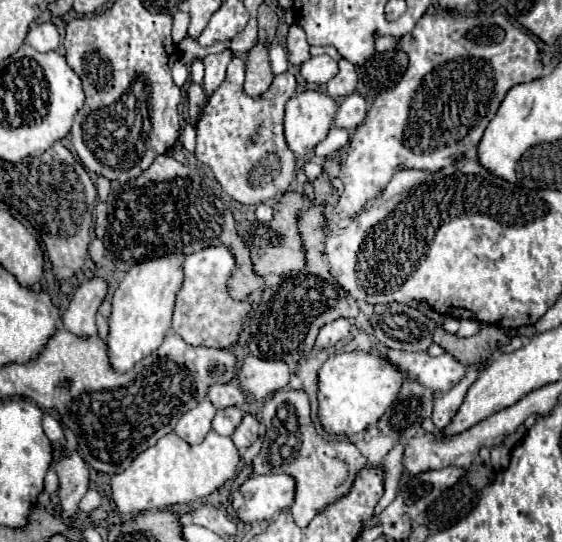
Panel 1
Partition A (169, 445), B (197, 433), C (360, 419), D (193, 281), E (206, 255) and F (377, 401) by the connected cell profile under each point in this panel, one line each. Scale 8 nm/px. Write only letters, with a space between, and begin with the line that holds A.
A
B
C F
D E

